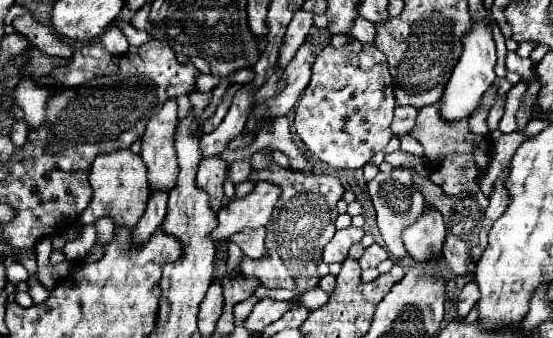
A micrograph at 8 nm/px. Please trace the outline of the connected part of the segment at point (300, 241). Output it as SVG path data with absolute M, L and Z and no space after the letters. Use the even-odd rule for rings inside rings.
M271 164L259 174L249 174L249 180L267 180L283 186L283 196L279 198L273 218L269 220L267 238L265 238L265 256L259 260L243 258L241 268L245 276L255 276L267 288L289 288L305 292L315 288L319 282L317 264L321 262L323 246L335 234L335 218L337 218L337 202L343 198L343 184L339 178L329 174L315 172L295 172ZM289 228L295 228L289 232Z

